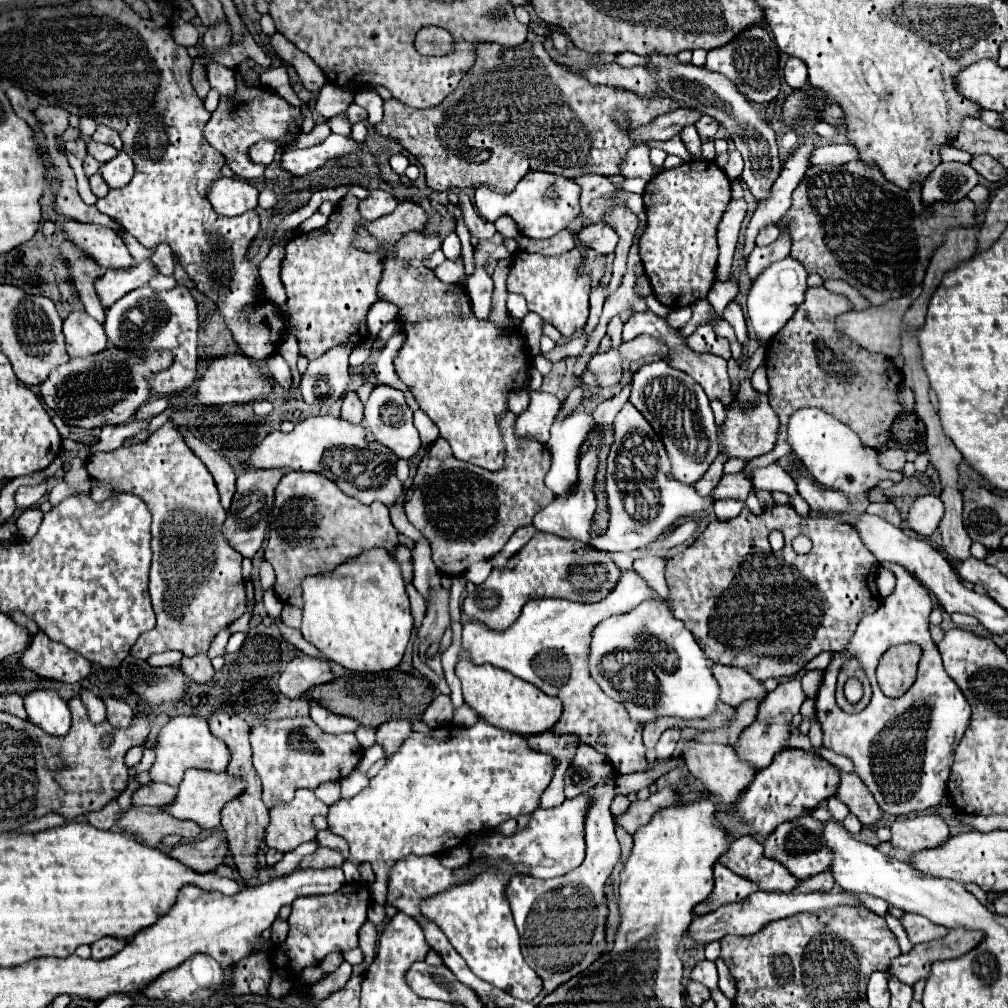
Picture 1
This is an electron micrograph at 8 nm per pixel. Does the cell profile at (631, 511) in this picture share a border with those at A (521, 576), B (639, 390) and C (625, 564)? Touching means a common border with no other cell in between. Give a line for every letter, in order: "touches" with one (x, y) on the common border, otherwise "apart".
A: touches (596, 548)
B: touches (661, 442)
C: touches (619, 551)

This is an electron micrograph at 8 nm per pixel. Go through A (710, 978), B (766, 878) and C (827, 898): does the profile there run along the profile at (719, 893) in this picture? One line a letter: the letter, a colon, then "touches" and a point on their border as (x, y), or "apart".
A: apart
B: touches (740, 874)
C: touches (727, 903)

